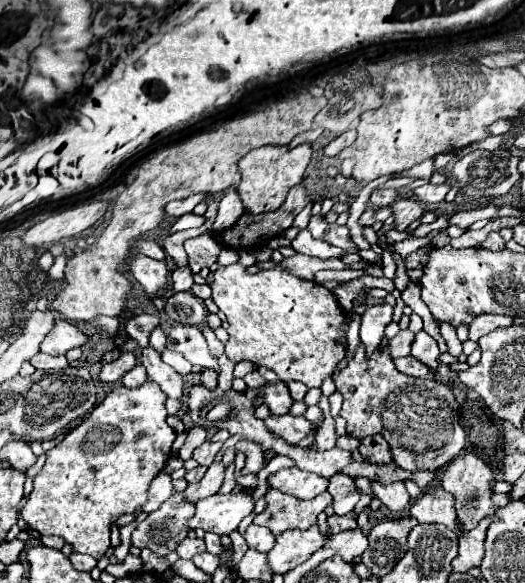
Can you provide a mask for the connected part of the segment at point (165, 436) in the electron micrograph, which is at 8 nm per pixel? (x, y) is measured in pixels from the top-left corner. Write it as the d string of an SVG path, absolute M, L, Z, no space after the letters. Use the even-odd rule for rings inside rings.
M146 382L140 388L114 388L76 428L72 428L62 442L46 452L46 464L34 478L34 490L22 506L22 518L40 534L60 536L74 552L100 558L110 546L110 522L120 514L136 512L148 500L152 480L164 470L176 432L168 426L166 394L156 382Z

